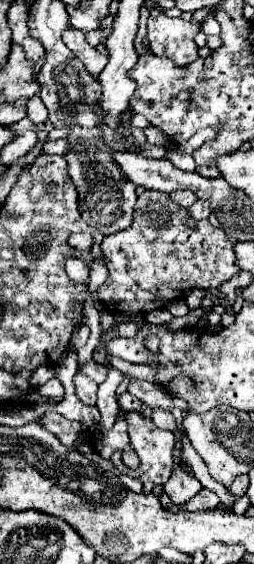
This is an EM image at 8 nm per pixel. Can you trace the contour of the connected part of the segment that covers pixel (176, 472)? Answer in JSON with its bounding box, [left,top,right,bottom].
[164,463,202,505]

